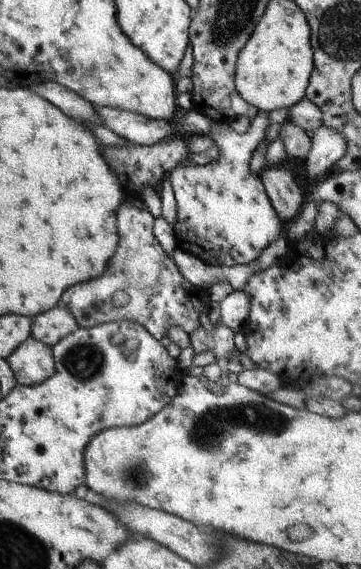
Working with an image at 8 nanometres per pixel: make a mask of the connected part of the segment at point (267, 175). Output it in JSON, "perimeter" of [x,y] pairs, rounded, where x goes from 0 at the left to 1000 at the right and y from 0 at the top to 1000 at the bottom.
{"perimeter":[[[792,286],[756,295],[726,297],[717,313],[737,344],[767,381],[795,397],[825,378],[845,357],[823,322],[812,318],[812,304]]]}

